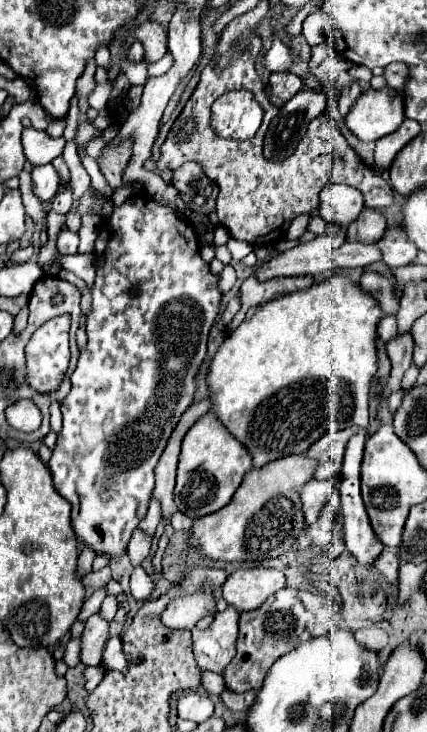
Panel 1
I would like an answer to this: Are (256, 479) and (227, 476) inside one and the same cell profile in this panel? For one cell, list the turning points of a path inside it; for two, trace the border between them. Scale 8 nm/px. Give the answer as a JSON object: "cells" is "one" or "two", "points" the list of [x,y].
{"cells":"two","points":[[193,520],[208,516],[226,507],[235,497],[236,491],[244,480],[244,475],[253,468]]}

